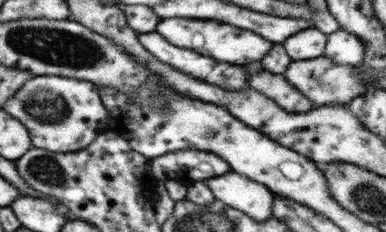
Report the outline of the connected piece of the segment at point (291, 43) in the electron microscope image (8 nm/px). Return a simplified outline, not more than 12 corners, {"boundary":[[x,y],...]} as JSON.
{"boundary":[[302,30],[282,44],[292,60],[324,54],[326,34]]}

